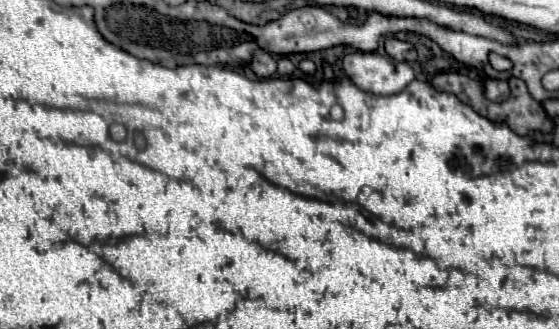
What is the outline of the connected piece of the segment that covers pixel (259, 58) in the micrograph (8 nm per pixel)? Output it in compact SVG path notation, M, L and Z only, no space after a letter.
M257 48L257 50L253 52L251 68L253 68L253 72L255 72L259 78L269 78L269 76L273 76L273 74L277 72L275 58L273 58L269 52L261 50L261 48Z

